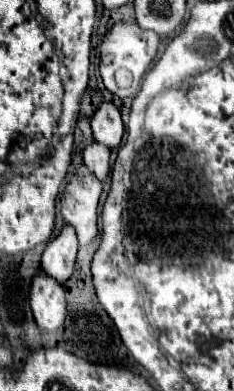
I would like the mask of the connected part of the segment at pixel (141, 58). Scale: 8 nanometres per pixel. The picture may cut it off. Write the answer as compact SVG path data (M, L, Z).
M120 21L104 35L100 43L100 75L106 89L120 99L132 97L140 89L140 81L158 53L160 37L154 31L142 29L136 21Z

